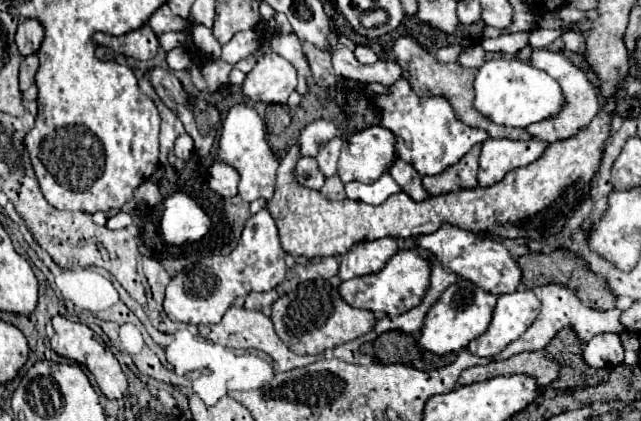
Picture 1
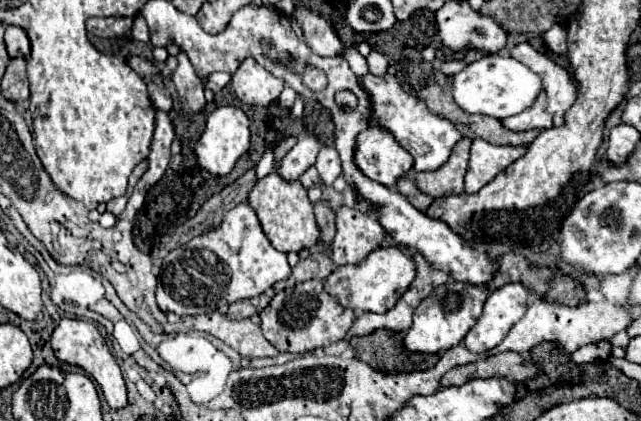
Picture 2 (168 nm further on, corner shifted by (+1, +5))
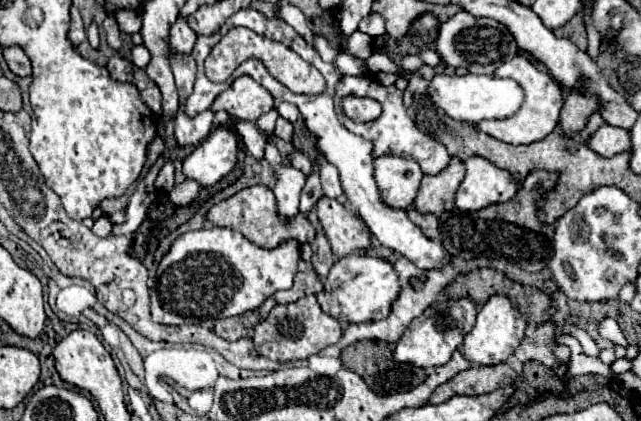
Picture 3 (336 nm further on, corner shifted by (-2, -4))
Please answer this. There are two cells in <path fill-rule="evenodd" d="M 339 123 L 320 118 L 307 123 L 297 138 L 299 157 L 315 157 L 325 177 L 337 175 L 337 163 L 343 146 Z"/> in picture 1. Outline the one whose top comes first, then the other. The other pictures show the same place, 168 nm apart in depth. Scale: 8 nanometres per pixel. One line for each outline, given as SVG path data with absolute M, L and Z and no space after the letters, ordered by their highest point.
M320 118L311 124L307 123L297 138L299 157L316 157L322 146L336 136L341 137L341 132L337 121Z
M336 136L326 142L318 151L315 159L317 160L319 170L325 177L337 175L337 163L343 146L342 137Z

